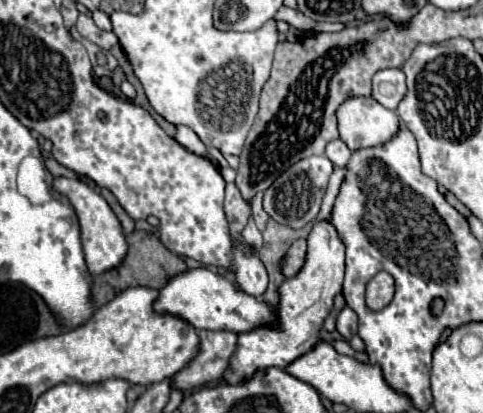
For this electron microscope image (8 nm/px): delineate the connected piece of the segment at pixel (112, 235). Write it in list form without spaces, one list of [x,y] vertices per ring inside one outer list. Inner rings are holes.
[[[54,178],[54,188],[64,194],[70,204],[76,208],[76,214],[80,218],[80,228],[82,228],[82,244],[84,244],[84,256],[86,256],[86,266],[90,274],[102,274],[106,270],[118,268],[128,252],[128,244],[120,226],[120,220],[108,206],[108,202],[88,184],[84,184],[78,178]]]

